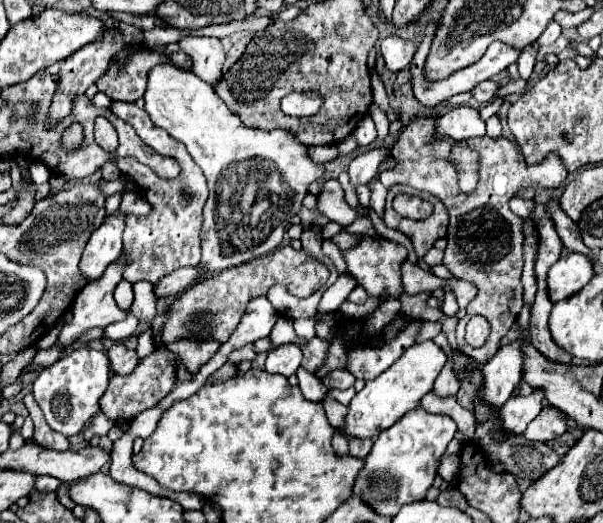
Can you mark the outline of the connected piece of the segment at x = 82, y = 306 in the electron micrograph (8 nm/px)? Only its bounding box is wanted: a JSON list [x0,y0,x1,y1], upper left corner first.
[26,257,126,371]

